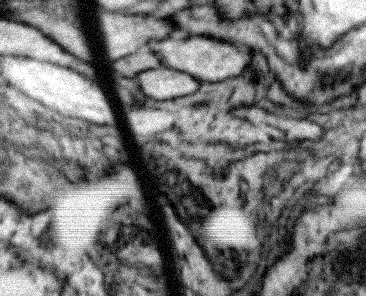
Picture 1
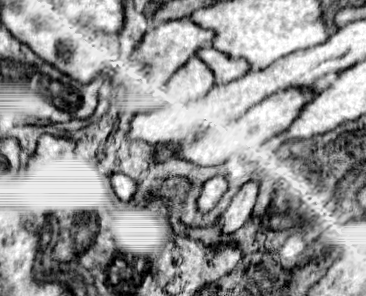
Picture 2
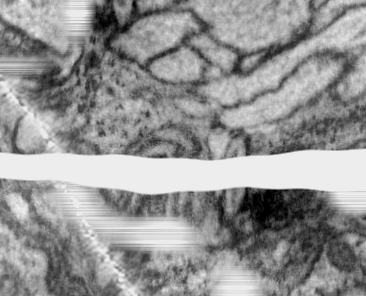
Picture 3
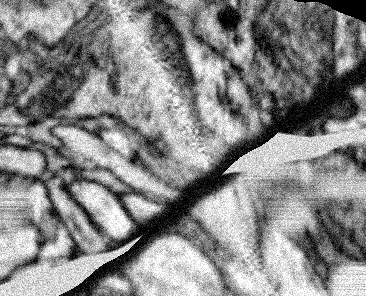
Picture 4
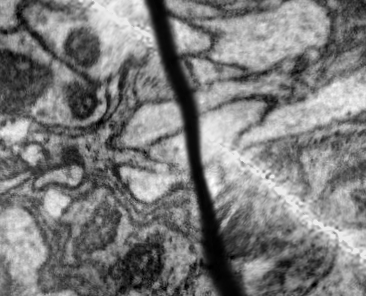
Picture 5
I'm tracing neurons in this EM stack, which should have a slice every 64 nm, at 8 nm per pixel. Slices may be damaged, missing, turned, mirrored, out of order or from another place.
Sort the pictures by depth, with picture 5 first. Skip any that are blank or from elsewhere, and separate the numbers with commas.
5, 2, 3, 1, 4

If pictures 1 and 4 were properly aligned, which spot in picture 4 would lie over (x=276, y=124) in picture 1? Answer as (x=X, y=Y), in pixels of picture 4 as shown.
(x=74, y=132)

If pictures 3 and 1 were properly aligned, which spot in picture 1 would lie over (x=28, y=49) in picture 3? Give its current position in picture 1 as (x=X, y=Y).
(x=327, y=62)

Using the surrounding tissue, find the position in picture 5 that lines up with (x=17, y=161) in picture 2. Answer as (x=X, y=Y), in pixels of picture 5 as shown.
(x=27, y=161)

